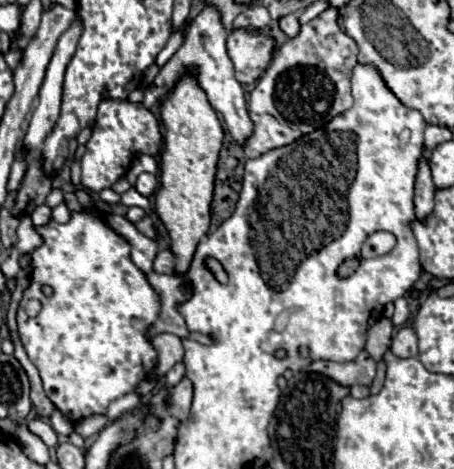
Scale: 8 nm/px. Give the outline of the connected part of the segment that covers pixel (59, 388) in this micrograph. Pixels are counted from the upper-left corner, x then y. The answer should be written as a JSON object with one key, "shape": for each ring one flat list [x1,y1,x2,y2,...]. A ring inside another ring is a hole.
{"shape":[[73,212,67,224,49,222,43,228,37,228,43,236,43,246,31,252,31,286,25,290,21,308,17,312,19,336,21,344,29,356,29,360,37,366,47,398,61,410,71,422,77,422,91,414,105,414,107,406,133,392,137,382,153,368,155,350,147,340,145,332,149,324,157,318,159,312,159,296,147,282,145,274,133,264,129,252,129,244,121,240,103,218,87,212],[49,284,53,288,51,296,41,292,41,286],[29,300,39,300,43,304,41,312,35,318,29,318,23,306]]}

